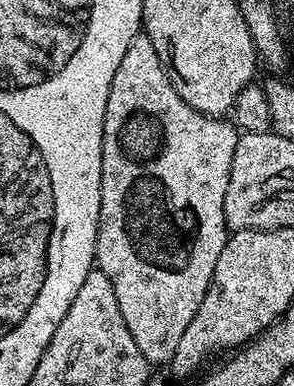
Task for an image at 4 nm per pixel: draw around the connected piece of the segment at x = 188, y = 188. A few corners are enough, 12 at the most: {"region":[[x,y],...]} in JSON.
{"region":[[146,34],[106,101],[95,266],[171,364],[230,234],[241,132]]}

